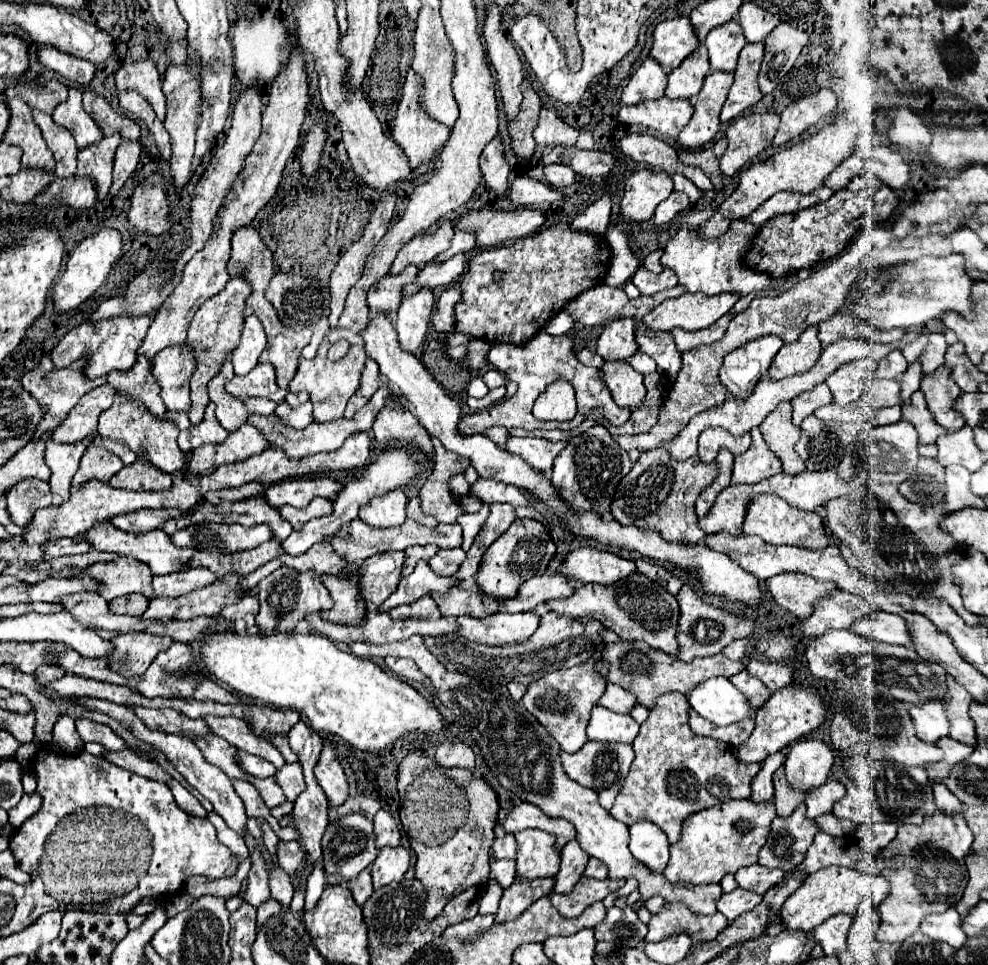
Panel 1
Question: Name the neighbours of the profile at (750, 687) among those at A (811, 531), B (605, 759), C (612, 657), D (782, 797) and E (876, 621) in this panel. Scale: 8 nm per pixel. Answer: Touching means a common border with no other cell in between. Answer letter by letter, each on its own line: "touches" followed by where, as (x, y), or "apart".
A: apart
B: apart
C: touches (736, 672)
D: apart
E: apart

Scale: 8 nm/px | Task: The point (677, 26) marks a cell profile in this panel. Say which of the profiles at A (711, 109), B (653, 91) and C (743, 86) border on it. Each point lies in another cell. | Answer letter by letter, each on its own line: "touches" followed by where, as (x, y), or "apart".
A: apart
B: touches (657, 62)
C: apart

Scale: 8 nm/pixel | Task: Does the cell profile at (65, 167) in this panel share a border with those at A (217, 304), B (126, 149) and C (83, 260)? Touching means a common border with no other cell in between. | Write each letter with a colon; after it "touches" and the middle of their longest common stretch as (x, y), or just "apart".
A: apart
B: apart
C: apart

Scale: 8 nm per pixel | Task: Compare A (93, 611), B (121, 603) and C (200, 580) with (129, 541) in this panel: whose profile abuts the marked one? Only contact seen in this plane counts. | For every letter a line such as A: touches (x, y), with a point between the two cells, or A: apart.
A: apart
B: apart
C: touches (169, 573)

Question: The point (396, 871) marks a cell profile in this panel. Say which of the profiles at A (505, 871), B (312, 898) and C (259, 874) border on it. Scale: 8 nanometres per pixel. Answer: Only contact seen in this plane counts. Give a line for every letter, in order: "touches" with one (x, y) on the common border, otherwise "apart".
A: apart
B: apart
C: apart

